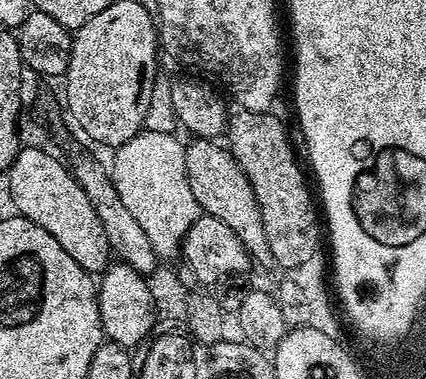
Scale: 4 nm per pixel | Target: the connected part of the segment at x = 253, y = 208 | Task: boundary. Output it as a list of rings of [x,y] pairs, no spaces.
[[[198,136],[186,142],[185,171],[189,188],[193,190],[193,199],[197,199],[200,210],[206,216],[221,219],[225,227],[231,228],[233,235],[241,239],[256,266],[274,266],[275,259],[273,251],[269,251],[269,239],[265,237],[265,223],[259,210],[257,195],[253,195],[253,187],[245,171],[241,171],[230,148],[226,144],[218,145],[219,143],[218,140]]]

